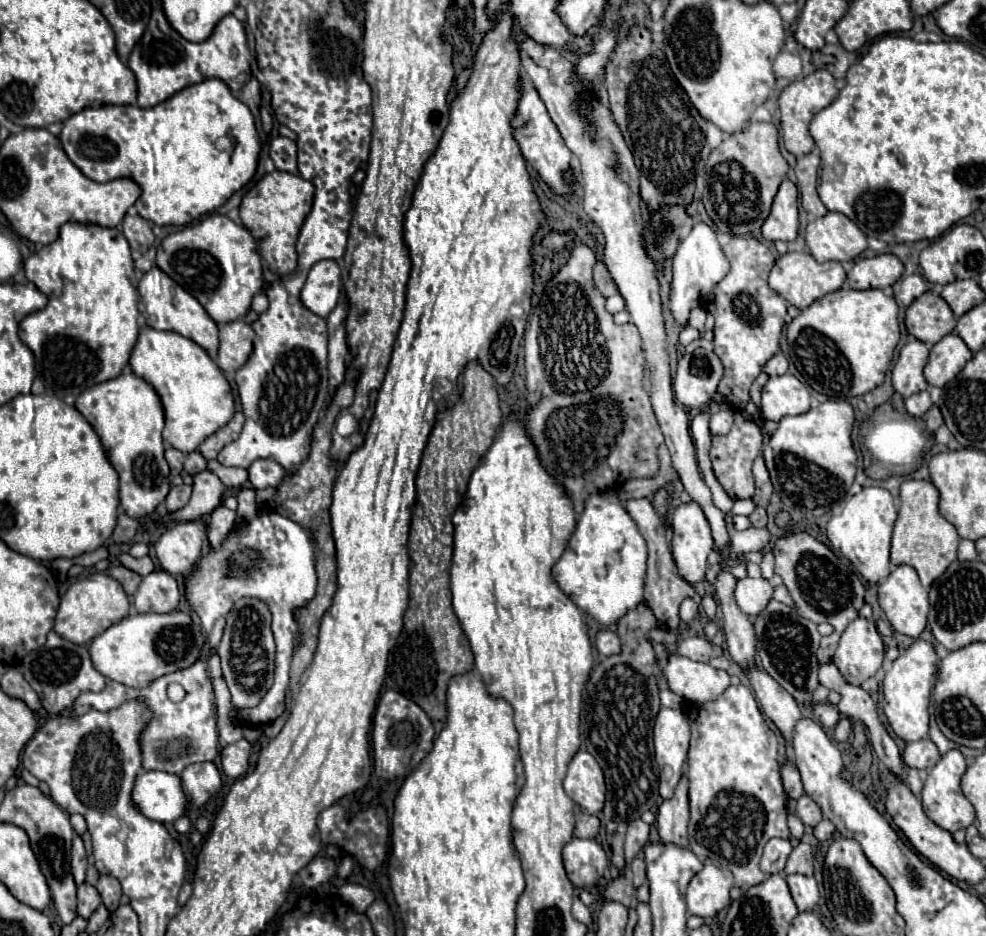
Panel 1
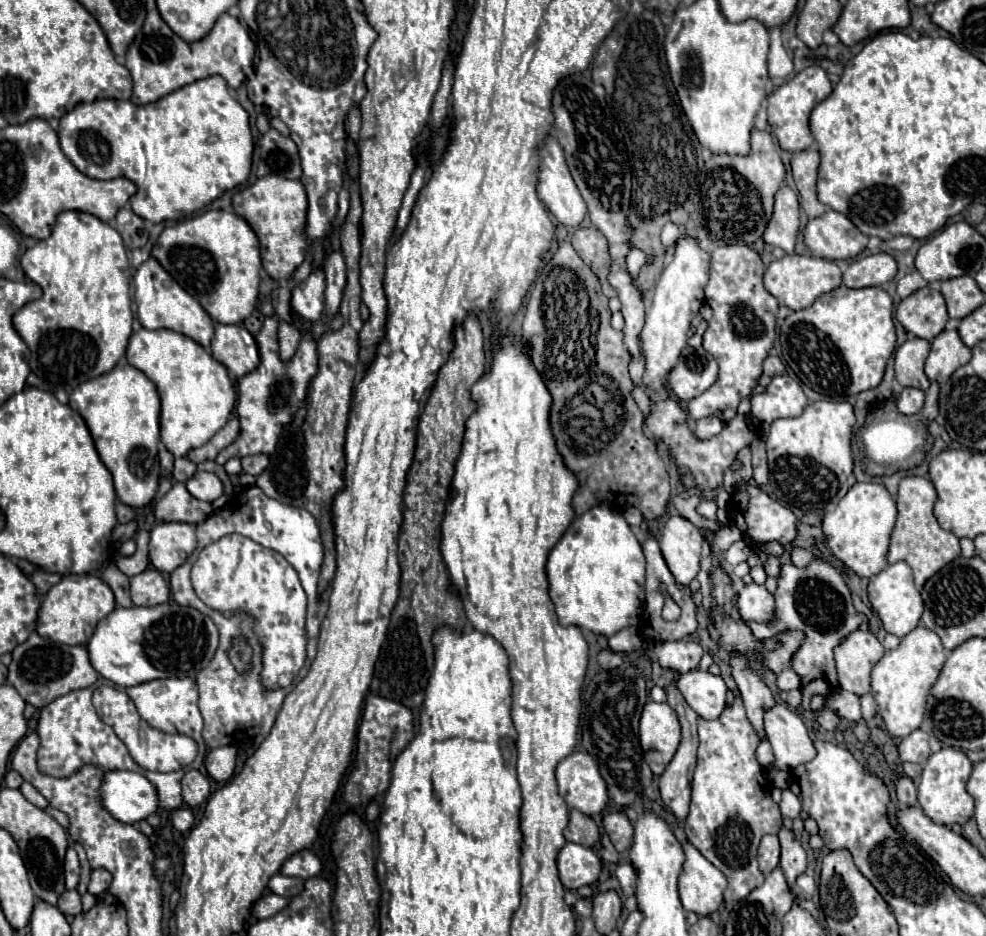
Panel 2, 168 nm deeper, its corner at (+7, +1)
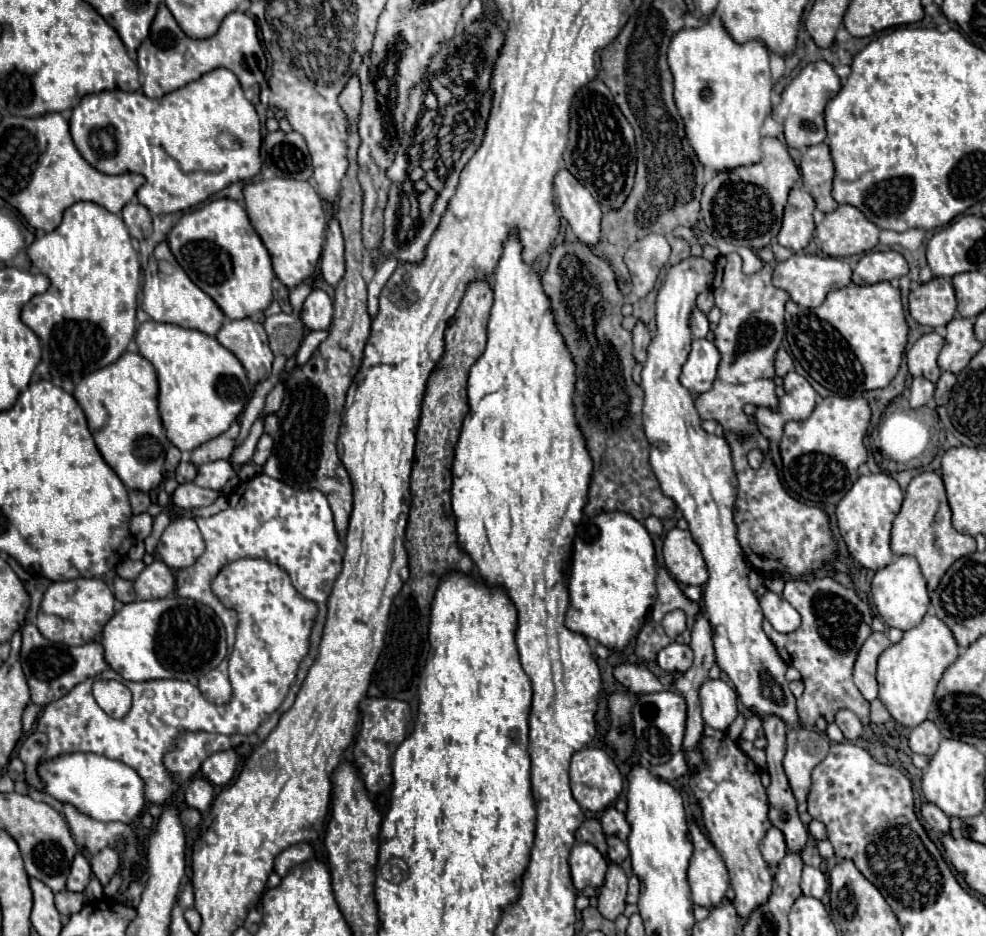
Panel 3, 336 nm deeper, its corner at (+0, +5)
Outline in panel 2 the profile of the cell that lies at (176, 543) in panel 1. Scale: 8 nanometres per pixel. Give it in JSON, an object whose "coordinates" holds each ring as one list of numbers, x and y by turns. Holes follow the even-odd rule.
{"coordinates":[[161,522,151,530,149,560,163,572,171,574,195,550,195,528,185,522]]}

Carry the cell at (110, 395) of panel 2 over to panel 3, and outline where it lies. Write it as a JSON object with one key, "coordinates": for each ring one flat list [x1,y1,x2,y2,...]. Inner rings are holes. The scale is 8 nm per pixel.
{"coordinates":[[124,352,114,364,100,368,92,374,88,374,74,390,74,398,82,406,88,426,92,430,92,436,96,440,96,446,106,460,106,464,120,476,126,488,140,490,140,492,150,492,158,488,162,482,162,466,164,466,164,444,166,440,166,430,162,426,160,414,158,414,158,378,154,366,140,354,134,352]]}

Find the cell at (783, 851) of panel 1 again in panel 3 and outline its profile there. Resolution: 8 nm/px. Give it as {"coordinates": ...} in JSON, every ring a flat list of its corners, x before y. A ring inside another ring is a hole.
{"coordinates":[[770,828,768,834,764,836,762,844,760,844,760,850,762,850,762,856,766,860,766,864,776,870,778,862,786,856,788,848,786,848,786,840,784,840,784,834,778,830,778,828]]}

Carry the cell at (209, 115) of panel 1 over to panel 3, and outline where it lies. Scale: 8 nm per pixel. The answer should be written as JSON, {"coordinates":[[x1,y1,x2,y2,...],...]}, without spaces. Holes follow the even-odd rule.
{"coordinates":[[216,68,160,100,150,100,140,90,88,94,72,110,70,132,82,158,96,170,142,174,146,184,136,195,152,214,198,206,232,182,254,178,262,164,258,114,244,98,236,74,226,68]]}

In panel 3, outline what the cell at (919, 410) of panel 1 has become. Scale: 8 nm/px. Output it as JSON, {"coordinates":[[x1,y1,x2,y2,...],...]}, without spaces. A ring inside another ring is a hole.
{"coordinates":[[914,378,910,386,910,406,920,408,926,406,934,396,934,384,926,378]]}

